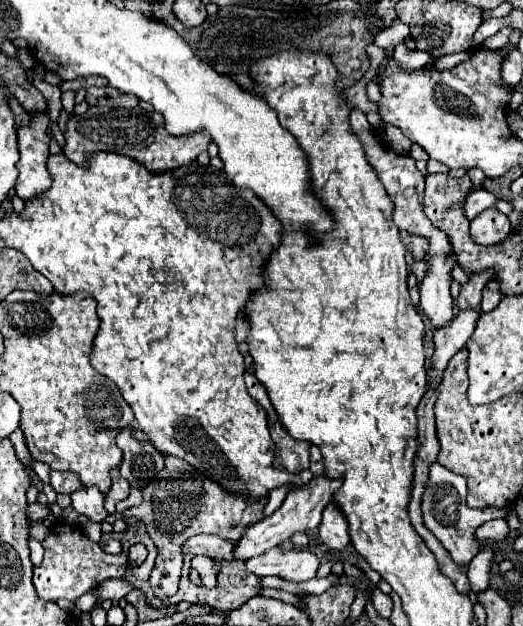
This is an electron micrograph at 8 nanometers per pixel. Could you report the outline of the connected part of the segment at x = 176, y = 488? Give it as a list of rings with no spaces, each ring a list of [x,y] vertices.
[[[166,458],[164,470],[142,490],[142,496],[144,502],[136,508],[128,508],[126,516],[136,516],[138,520],[142,520],[146,532],[158,546],[156,566],[150,574],[150,584],[158,598],[168,598],[178,590],[182,568],[180,546],[184,544],[186,538],[194,534],[216,534],[222,536],[224,540],[236,542],[250,524],[264,518],[262,510],[268,502],[264,498],[260,502],[248,504],[242,498],[228,494],[224,488],[204,478],[194,466],[190,466],[180,458]]]

